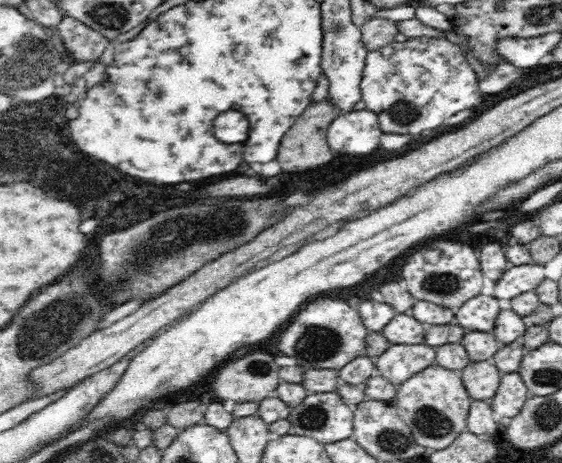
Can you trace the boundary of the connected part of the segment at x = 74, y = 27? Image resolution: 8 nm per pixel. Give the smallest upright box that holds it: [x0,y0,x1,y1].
[56,16,110,62]

